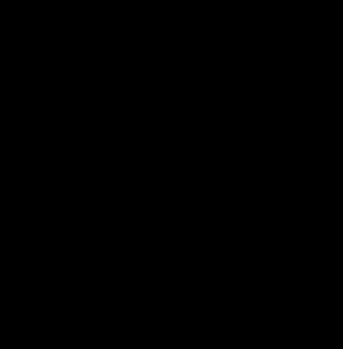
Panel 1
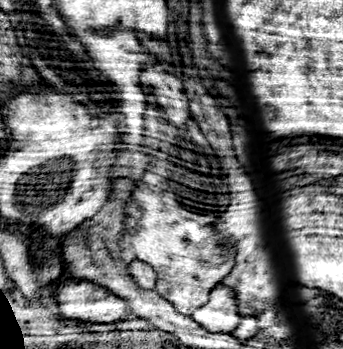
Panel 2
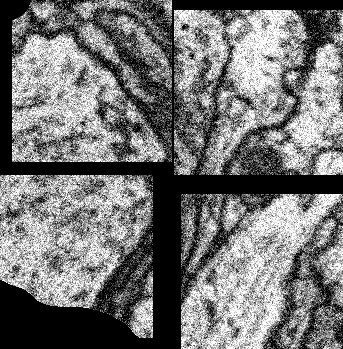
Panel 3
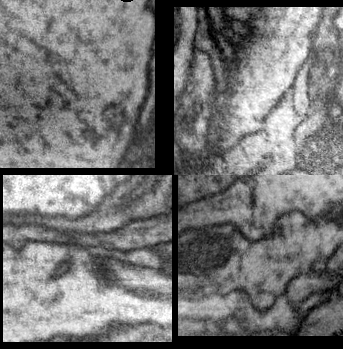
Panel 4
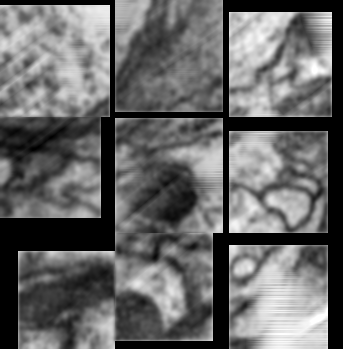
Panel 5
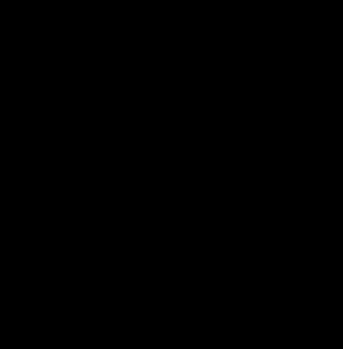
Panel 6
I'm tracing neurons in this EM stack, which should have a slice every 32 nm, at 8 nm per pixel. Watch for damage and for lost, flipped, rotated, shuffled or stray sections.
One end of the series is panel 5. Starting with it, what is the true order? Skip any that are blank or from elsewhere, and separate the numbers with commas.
5, 2, 4, 3

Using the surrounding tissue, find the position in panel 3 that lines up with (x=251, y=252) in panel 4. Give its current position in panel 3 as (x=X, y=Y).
(x=293, y=131)

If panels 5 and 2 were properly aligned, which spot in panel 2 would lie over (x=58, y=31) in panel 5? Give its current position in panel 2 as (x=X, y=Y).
(x=261, y=52)

